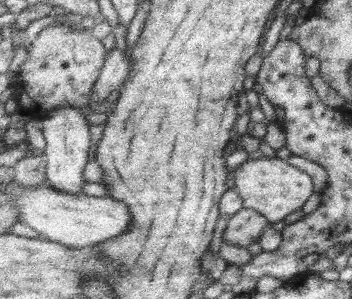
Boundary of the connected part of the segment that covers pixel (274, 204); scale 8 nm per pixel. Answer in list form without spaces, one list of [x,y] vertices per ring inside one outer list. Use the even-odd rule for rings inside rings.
[[[277,157],[247,159],[234,171],[234,185],[247,209],[256,209],[269,219],[271,224],[284,221],[293,211],[301,210],[313,195],[313,179],[305,171],[281,161]]]

